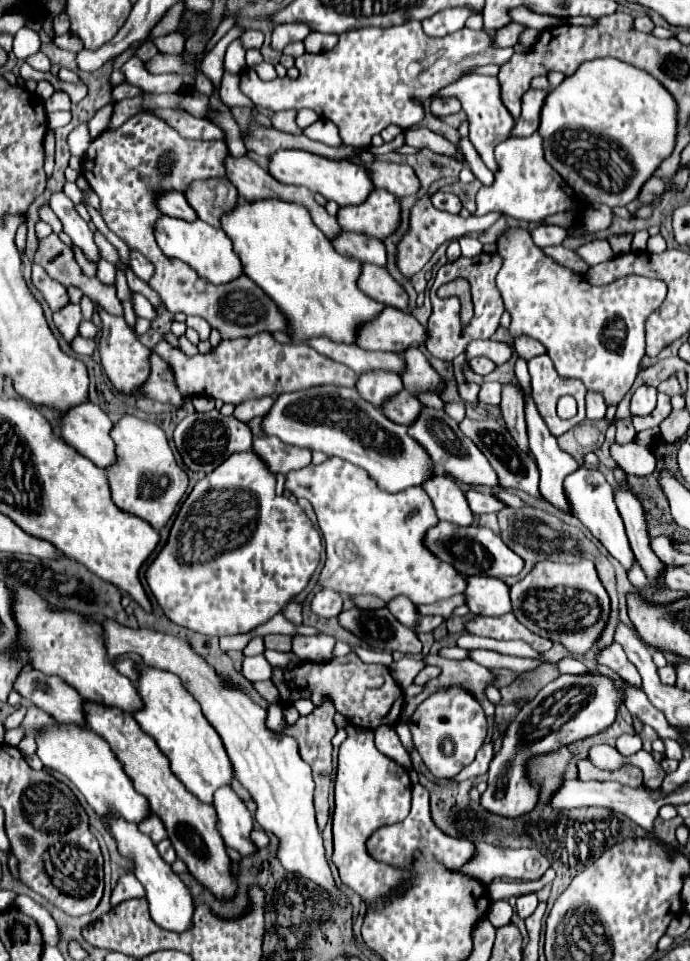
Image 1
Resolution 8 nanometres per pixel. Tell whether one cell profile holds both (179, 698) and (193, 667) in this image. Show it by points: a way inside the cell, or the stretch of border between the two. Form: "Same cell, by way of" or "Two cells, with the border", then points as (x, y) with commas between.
Two cells, with the border (162, 670), (176, 674), (180, 678), (183, 688), (193, 695), (203, 713)

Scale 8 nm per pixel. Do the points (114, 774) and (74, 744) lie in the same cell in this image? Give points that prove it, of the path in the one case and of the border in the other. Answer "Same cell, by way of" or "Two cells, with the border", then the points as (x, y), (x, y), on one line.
Same cell, by way of (94, 764)

